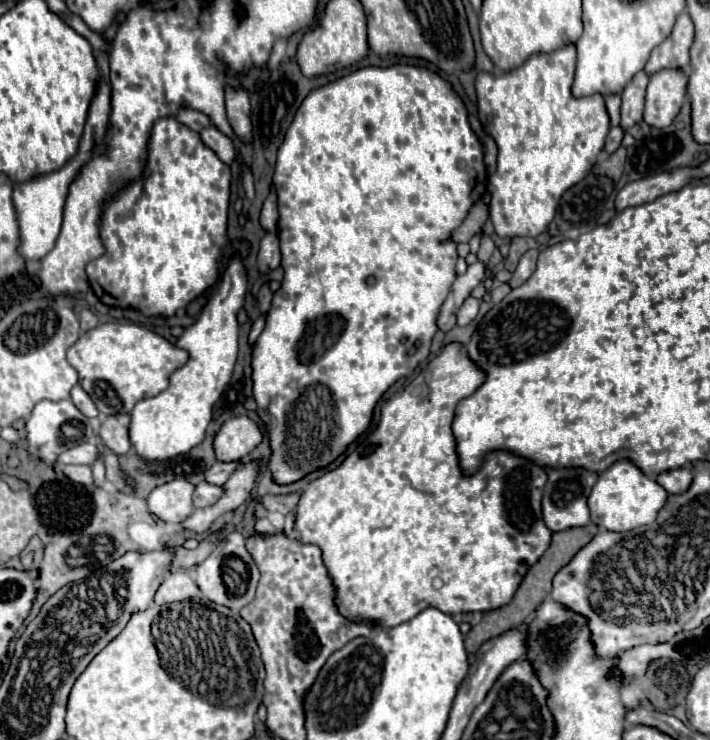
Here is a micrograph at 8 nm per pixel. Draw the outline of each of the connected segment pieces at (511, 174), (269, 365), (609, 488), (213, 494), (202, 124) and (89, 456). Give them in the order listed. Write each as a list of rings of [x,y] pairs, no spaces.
[[[564,46],[554,54],[534,54],[520,68],[502,76],[480,72],[476,76],[478,94],[478,120],[486,134],[490,134],[498,146],[498,168],[490,178],[490,220],[494,232],[500,238],[510,236],[538,236],[546,230],[556,214],[556,206],[562,194],[578,184],[596,164],[598,154],[604,148],[606,134],[610,130],[610,118],[600,94],[588,98],[574,98],[570,92],[576,68],[576,48]]]
[[[360,68],[336,82],[320,86],[312,90],[302,108],[298,108],[290,128],[286,130],[284,142],[278,148],[276,168],[274,168],[274,186],[278,196],[278,238],[280,238],[280,252],[282,252],[282,268],[284,278],[280,292],[276,294],[276,302],[272,302],[270,310],[266,312],[266,326],[258,336],[254,350],[252,350],[252,392],[258,404],[258,414],[266,412],[268,418],[264,420],[266,436],[270,440],[270,458],[268,470],[272,480],[280,486],[292,484],[302,480],[314,470],[326,468],[338,456],[346,452],[346,448],[362,436],[372,422],[376,402],[382,394],[400,378],[410,376],[420,362],[424,362],[430,354],[432,338],[438,330],[436,318],[440,312],[442,302],[446,300],[450,286],[456,278],[456,244],[448,242],[448,236],[454,228],[462,224],[470,206],[480,200],[482,192],[488,184],[488,174],[484,166],[484,152],[482,144],[472,132],[466,116],[464,102],[452,90],[452,86],[442,80],[438,74],[428,72],[424,68]]]
[[[618,460],[608,470],[604,470],[598,476],[598,482],[594,484],[590,496],[588,496],[588,508],[590,508],[590,520],[604,530],[610,532],[628,532],[638,526],[652,524],[666,502],[666,490],[656,484],[652,478],[644,476],[630,460]]]
[[[200,482],[194,490],[194,508],[202,508],[202,506],[210,506],[218,500],[218,496],[222,494],[222,488],[220,486],[214,486],[214,484],[206,484],[206,482]]]
[[[182,108],[182,110],[176,114],[176,118],[178,118],[182,124],[186,124],[188,128],[196,130],[196,132],[212,126],[212,120],[210,120],[206,114],[202,114],[202,112],[198,112],[198,110],[190,110],[190,108]]]
[[[84,442],[84,444],[78,444],[66,452],[62,452],[58,458],[56,458],[56,464],[92,464],[98,456],[98,450],[94,444],[90,442]]]

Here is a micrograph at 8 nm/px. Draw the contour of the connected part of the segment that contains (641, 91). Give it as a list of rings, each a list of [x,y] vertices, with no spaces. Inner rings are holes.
[[[638,72],[634,80],[622,90],[622,120],[620,120],[622,128],[630,128],[642,120],[646,86],[648,86],[648,74]]]

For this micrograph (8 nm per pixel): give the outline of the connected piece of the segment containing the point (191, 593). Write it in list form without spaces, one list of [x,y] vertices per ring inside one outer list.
[[[170,572],[164,582],[160,584],[154,602],[158,606],[178,602],[178,600],[190,600],[198,594],[198,586],[186,572]]]

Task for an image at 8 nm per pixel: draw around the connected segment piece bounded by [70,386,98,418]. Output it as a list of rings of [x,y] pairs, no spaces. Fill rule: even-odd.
[[[74,386],[74,388],[72,388],[72,392],[70,392],[70,400],[74,402],[74,406],[76,406],[84,416],[94,418],[94,416],[98,414],[94,402],[90,400],[90,396],[88,396],[80,386]]]

